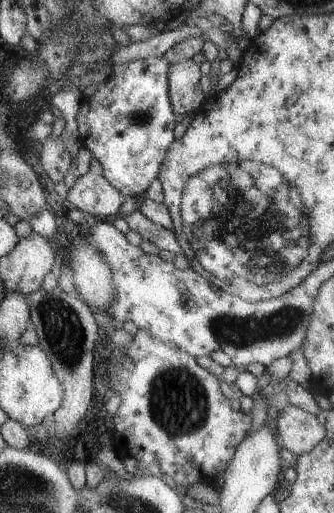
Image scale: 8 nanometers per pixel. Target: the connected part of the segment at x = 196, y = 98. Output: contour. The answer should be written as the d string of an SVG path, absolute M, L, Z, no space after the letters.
M193 58L169 67L168 96L173 113L191 113L206 100L201 90L201 68Z

